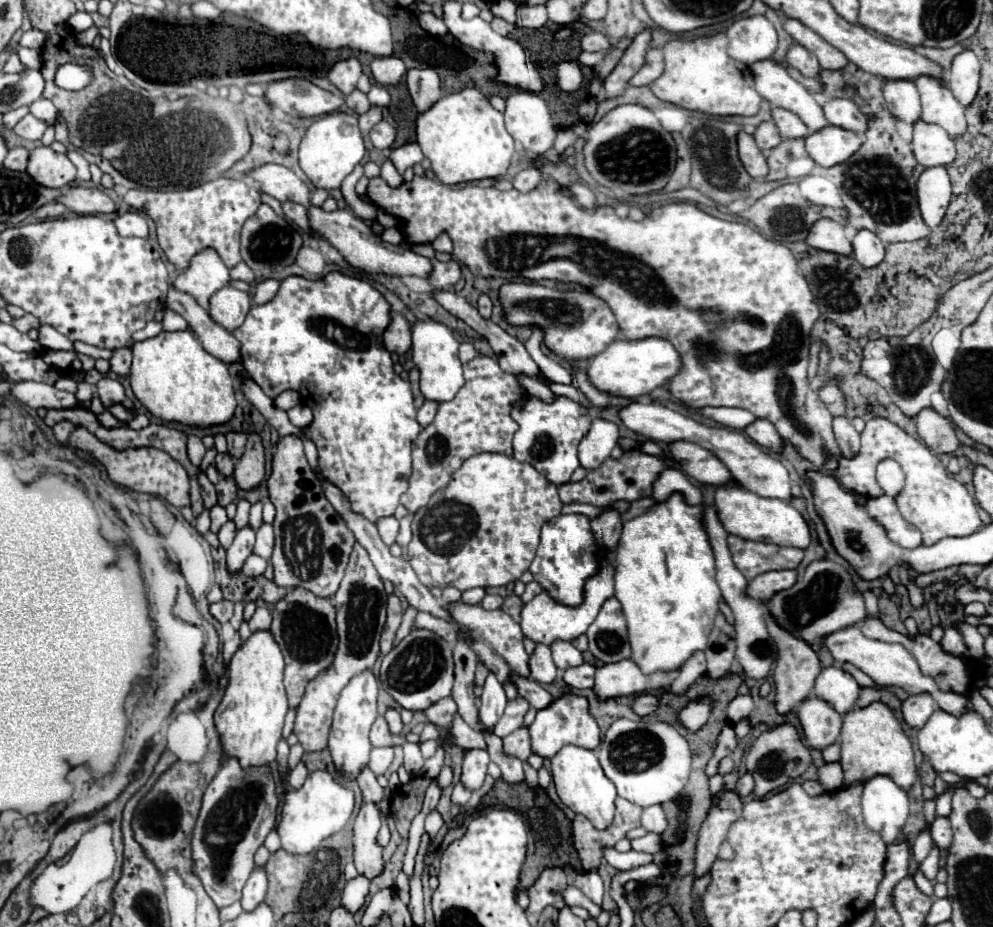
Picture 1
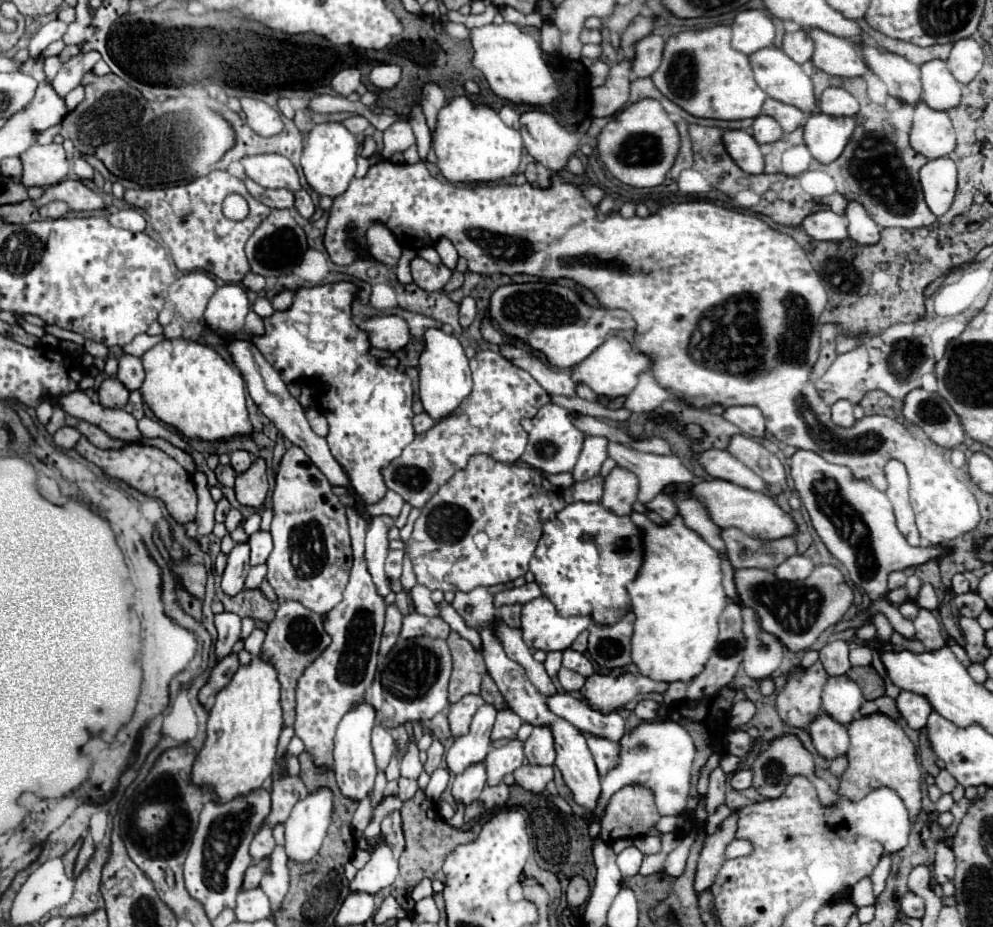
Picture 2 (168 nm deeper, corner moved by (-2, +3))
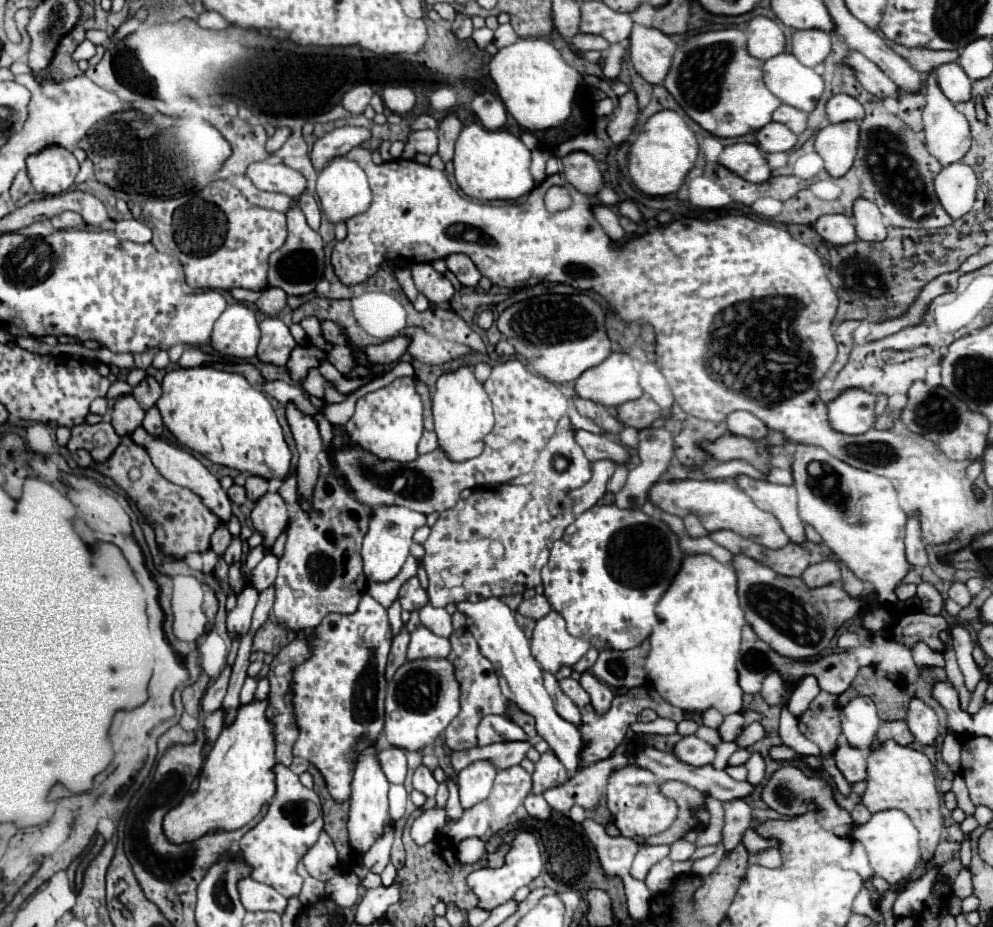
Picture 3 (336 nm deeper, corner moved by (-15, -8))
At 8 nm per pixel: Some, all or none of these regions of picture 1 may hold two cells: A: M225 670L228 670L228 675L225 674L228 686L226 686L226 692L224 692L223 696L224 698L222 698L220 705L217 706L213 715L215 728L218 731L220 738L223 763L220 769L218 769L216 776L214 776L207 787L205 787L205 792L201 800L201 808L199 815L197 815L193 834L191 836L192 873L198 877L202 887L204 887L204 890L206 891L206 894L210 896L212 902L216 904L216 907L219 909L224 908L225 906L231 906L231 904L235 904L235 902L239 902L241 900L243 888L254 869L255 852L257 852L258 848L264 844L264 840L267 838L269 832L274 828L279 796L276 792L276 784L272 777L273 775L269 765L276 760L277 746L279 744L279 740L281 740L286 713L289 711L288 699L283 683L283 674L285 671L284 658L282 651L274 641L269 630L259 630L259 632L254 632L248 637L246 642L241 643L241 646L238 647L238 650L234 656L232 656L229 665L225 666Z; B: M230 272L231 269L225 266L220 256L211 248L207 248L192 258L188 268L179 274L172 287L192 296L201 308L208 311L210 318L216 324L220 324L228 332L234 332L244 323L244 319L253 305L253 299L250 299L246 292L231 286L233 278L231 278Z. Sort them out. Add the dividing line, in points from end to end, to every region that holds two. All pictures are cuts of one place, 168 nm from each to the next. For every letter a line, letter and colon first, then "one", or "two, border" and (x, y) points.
A: two, border (223, 761), (227, 757), (234, 757), (243, 768), (268, 765)
B: two, border (230, 285), (222, 287), (208, 300), (208, 310)

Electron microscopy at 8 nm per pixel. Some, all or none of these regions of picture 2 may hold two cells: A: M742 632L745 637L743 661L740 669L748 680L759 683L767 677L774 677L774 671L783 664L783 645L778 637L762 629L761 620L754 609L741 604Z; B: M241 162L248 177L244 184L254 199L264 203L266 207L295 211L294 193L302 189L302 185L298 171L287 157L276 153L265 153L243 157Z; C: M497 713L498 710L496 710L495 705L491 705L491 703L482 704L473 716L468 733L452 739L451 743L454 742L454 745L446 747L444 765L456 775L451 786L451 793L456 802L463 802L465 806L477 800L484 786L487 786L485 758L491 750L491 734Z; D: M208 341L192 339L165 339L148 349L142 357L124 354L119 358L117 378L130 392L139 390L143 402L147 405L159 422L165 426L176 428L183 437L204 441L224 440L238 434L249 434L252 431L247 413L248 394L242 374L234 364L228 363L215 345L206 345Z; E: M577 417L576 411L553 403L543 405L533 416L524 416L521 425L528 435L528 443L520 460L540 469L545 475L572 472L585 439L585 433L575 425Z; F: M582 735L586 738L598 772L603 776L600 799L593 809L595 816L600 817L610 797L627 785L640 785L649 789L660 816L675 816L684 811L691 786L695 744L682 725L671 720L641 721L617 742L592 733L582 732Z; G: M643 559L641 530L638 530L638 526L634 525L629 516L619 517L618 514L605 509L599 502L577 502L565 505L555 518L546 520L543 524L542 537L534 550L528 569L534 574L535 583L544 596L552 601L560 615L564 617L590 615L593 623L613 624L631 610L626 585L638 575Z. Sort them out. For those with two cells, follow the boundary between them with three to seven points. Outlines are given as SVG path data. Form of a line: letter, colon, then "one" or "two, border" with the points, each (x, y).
A: one
B: two, border (248, 178), (251, 178), (261, 186), (267, 188), (287, 188), (293, 193)
C: two, border (484, 760), (470, 764), (456, 775)
D: two, border (138, 358), (141, 360), (144, 371), (144, 378), (139, 389)
E: one
F: two, border (617, 742), (617, 761), (602, 775)
G: one

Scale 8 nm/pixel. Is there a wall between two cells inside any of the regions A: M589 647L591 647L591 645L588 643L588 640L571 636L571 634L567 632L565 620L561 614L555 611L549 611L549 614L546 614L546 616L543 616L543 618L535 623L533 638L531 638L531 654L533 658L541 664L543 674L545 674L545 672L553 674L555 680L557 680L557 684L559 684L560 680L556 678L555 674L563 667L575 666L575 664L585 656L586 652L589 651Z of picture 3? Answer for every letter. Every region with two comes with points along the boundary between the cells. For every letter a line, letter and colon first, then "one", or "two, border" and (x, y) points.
A: one

